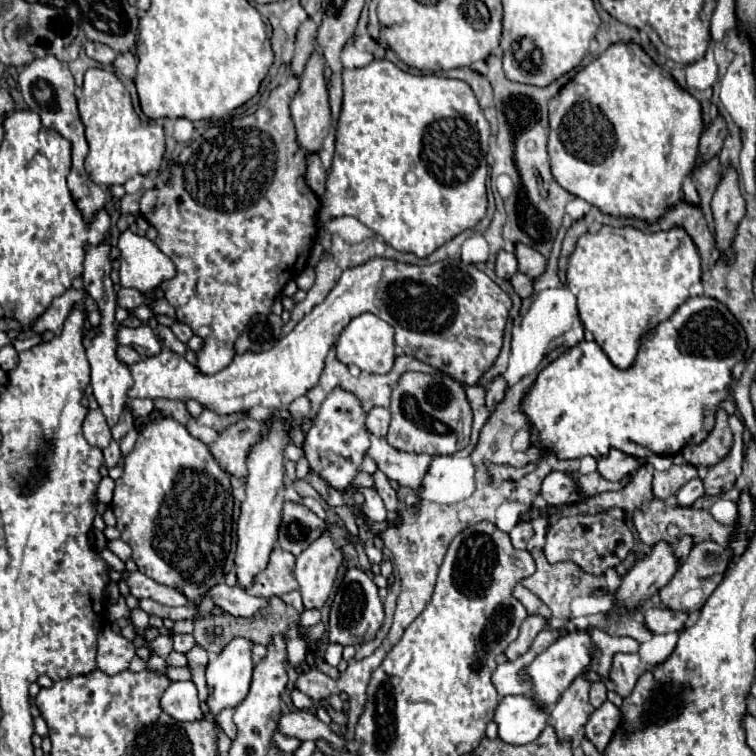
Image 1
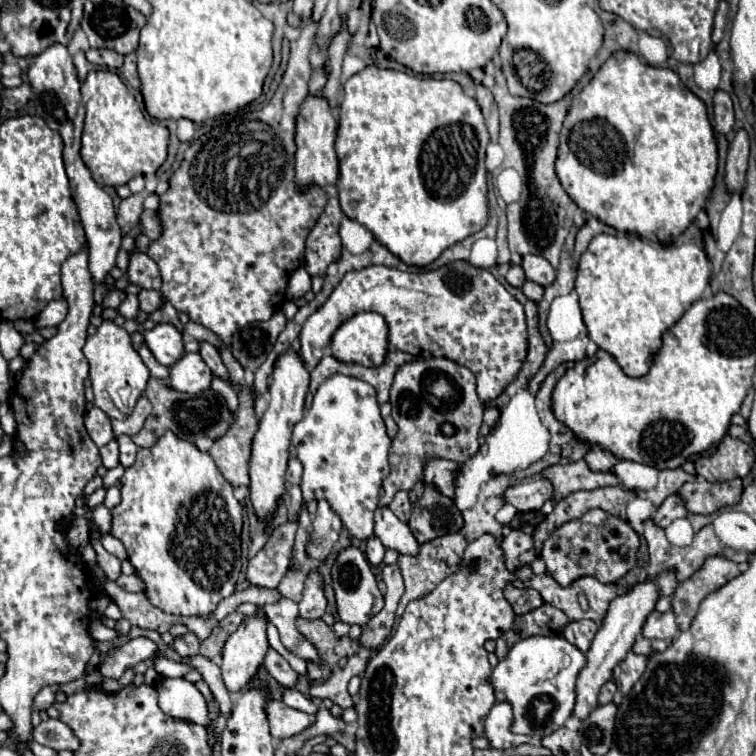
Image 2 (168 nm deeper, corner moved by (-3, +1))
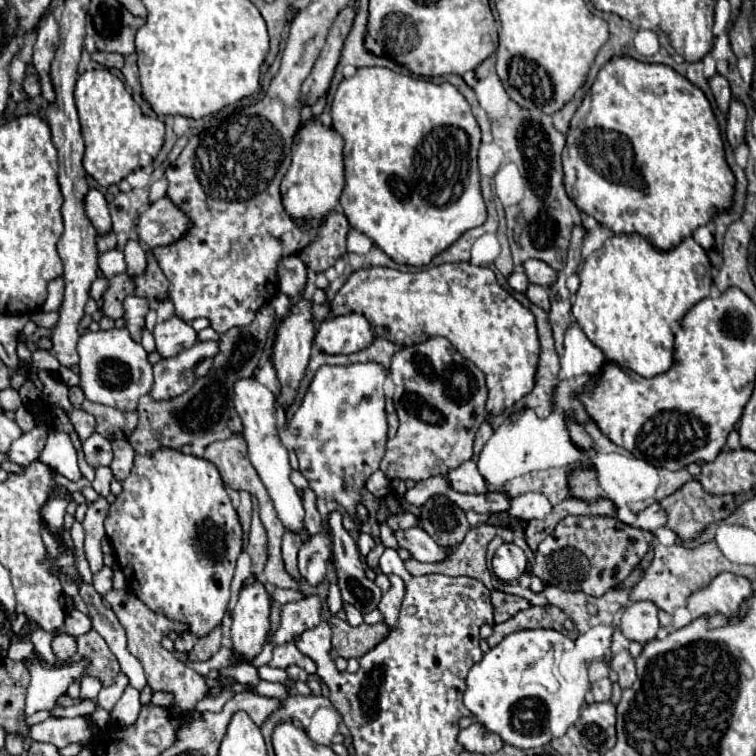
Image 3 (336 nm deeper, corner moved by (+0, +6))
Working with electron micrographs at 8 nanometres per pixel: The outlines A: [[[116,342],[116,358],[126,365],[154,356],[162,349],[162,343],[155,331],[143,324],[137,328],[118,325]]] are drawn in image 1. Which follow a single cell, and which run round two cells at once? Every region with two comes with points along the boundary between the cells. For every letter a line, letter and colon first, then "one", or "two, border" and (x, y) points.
A: two, border (118, 345), (122, 344), (132, 347), (141, 358)

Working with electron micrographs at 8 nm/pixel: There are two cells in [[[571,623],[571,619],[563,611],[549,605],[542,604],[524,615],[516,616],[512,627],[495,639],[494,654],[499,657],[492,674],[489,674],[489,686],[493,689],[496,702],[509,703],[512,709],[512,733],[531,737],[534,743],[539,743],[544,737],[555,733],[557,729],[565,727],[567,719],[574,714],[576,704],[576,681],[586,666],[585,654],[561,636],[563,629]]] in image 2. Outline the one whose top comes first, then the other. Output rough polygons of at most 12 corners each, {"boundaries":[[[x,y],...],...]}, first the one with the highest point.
{"boundaries":[[[544,602],[495,639],[503,658],[533,635],[561,636],[571,619]],[[533,635],[499,658],[489,686],[510,731],[534,743],[574,714],[585,654]]]}

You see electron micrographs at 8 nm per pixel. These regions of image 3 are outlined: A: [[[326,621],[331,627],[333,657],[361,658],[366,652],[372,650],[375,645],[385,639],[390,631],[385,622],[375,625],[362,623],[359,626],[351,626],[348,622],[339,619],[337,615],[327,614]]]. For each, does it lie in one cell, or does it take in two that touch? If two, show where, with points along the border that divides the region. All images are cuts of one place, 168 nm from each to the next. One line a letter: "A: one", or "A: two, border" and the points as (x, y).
A: one

